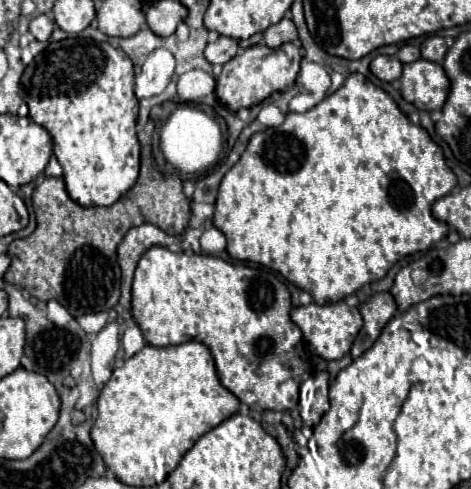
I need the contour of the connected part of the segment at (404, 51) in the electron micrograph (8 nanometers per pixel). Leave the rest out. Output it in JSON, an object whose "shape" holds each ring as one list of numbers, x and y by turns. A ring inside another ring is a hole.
{"shape":[[405,44,405,46,401,46,401,50,399,50,397,58,399,58,403,64,409,64,409,62,419,60,419,58,421,58,421,54,419,54,419,48,417,48,417,46]]}

